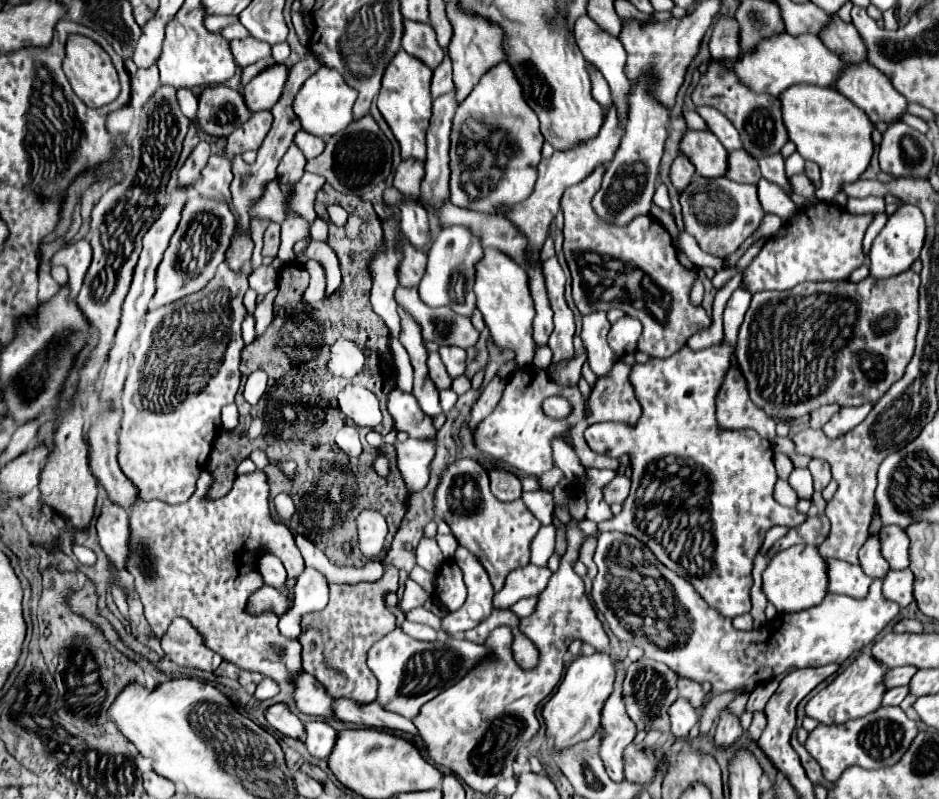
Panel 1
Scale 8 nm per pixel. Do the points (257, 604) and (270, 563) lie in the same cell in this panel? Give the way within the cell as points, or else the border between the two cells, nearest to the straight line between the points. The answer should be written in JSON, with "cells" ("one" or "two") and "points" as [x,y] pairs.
{"cells":"two","points":[[263,585],[272,586],[272,588],[279,590],[279,592],[281,592],[281,594],[283,594],[283,596],[286,597],[289,596],[289,593]]}

